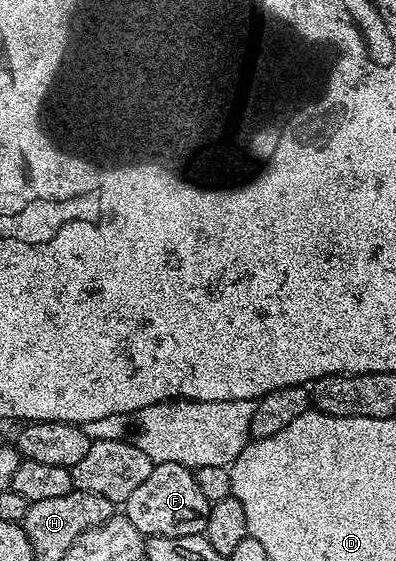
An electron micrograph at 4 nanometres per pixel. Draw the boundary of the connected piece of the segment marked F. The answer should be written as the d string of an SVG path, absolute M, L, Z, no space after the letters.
M160 462L148 472L132 496L124 504L124 513L144 536L196 536L205 535L211 502L200 492L196 476L184 464Z

